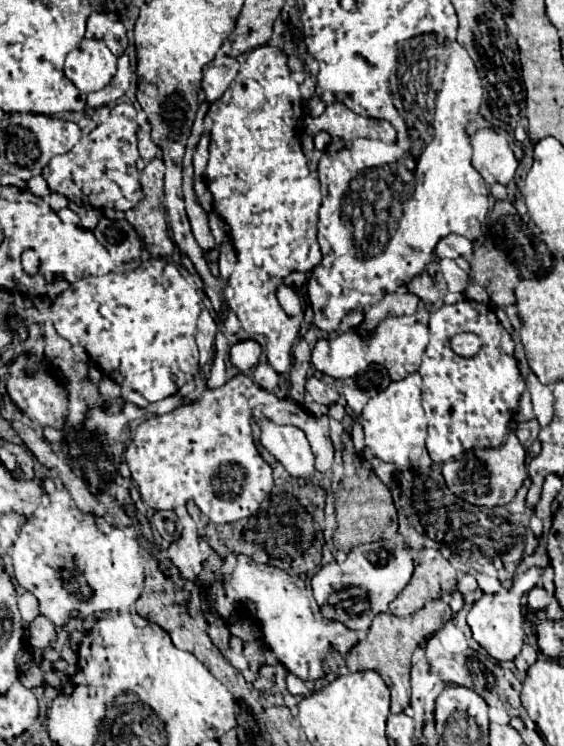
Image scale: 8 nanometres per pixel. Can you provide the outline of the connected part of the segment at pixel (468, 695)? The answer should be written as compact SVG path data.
M450 687L450 689L446 689L438 697L436 705L438 705L438 709L446 709L446 705L452 705L452 713L460 711L466 717L472 717L478 725L488 723L488 707L486 707L486 703L466 687Z

